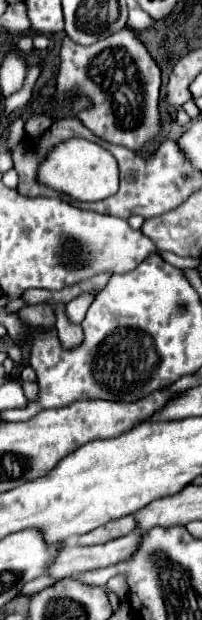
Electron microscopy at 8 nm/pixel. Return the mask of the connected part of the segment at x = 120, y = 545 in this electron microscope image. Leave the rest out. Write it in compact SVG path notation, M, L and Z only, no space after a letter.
M134 530L128 536L116 538L112 542L100 546L62 546L56 562L50 568L52 578L66 578L74 572L88 572L96 568L106 568L116 562L124 562L132 550L136 550L136 542L140 542L142 530Z

